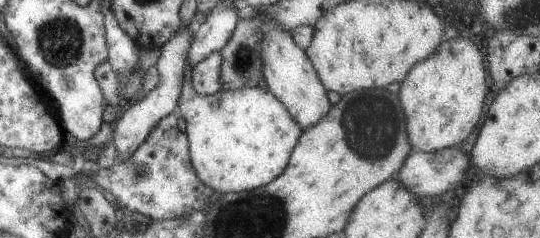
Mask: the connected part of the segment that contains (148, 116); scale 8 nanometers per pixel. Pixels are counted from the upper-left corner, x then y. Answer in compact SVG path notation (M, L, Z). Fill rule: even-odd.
M194 23L188 24L188 26L180 26L168 38L168 41L164 45L161 45L159 52L157 52L156 63L153 65L156 67L159 75L156 87L153 87L145 96L136 100L134 104L128 105L123 111L122 116L116 120L113 129L113 138L111 139L116 150L116 164L128 160L129 156L145 141L145 137L150 133L154 124L165 115L170 114L174 107L176 107L177 97L181 92L183 73L186 67L185 61L194 27Z

